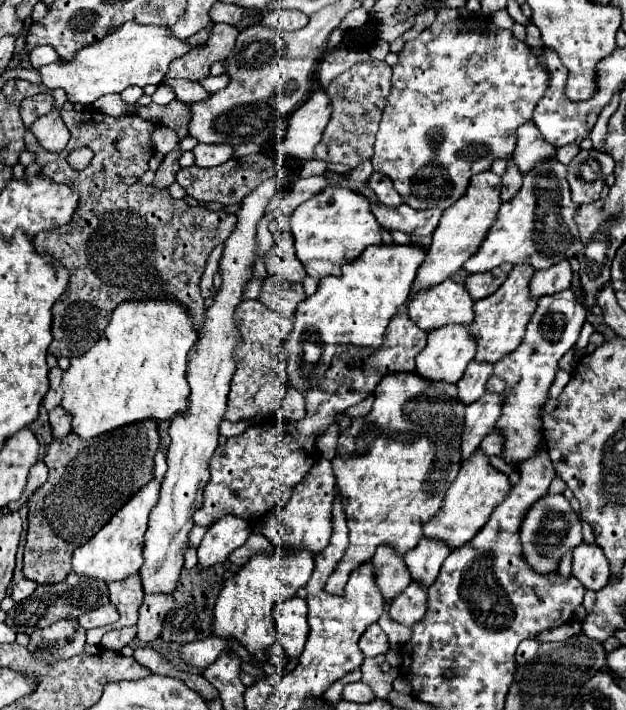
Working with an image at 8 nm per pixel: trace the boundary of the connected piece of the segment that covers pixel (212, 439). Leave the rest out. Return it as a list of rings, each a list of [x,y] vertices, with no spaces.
[[[270,178],[258,185],[248,197],[244,197],[240,211],[236,213],[238,225],[230,239],[224,243],[224,253],[220,259],[222,269],[222,287],[214,297],[214,305],[206,311],[206,325],[200,331],[200,339],[192,349],[192,361],[188,365],[188,383],[190,383],[190,405],[188,413],[174,417],[170,423],[170,447],[168,447],[168,471],[162,481],[160,499],[150,511],[146,545],[144,545],[144,565],[140,569],[140,581],[146,595],[154,593],[172,593],[176,589],[184,553],[188,549],[188,533],[194,527],[192,515],[202,507],[202,491],[208,483],[208,461],[218,447],[218,425],[226,413],[226,399],[230,379],[234,375],[234,347],[240,341],[238,329],[232,321],[234,309],[240,303],[242,289],[252,277],[252,257],[256,249],[256,227],[264,215],[266,205],[280,190],[276,178]]]

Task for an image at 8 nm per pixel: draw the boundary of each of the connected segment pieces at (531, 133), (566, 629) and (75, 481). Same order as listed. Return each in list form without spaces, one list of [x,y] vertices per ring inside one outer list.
[[[532,123],[522,125],[518,129],[518,145],[512,157],[518,171],[526,175],[536,167],[538,161],[544,161],[544,159],[556,159],[556,147],[544,141],[542,133],[538,133],[538,129]]]
[[[571,621],[559,627],[542,631],[536,639],[538,641],[565,641],[581,632],[581,626],[578,621]]]
[[[144,421],[140,425],[128,425],[124,429],[80,441],[70,433],[64,441],[52,441],[44,463],[48,467],[48,481],[32,493],[28,499],[28,535],[24,547],[24,577],[36,583],[60,583],[72,571],[72,553],[76,547],[84,545],[92,535],[96,535],[108,519],[140,489],[148,483],[148,477],[154,477],[154,453],[160,445],[160,435],[156,421]]]

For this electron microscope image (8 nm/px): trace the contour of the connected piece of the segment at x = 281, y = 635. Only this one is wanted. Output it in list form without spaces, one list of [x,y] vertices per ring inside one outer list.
[[[292,597],[274,609],[276,635],[290,659],[300,657],[300,653],[304,651],[304,643],[308,639],[306,613],[306,601],[300,597]]]

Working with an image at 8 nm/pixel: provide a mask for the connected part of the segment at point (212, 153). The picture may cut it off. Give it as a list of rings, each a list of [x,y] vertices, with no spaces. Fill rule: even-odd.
[[[198,143],[194,149],[194,157],[196,157],[198,167],[216,167],[234,157],[234,147],[232,145],[200,145]]]

